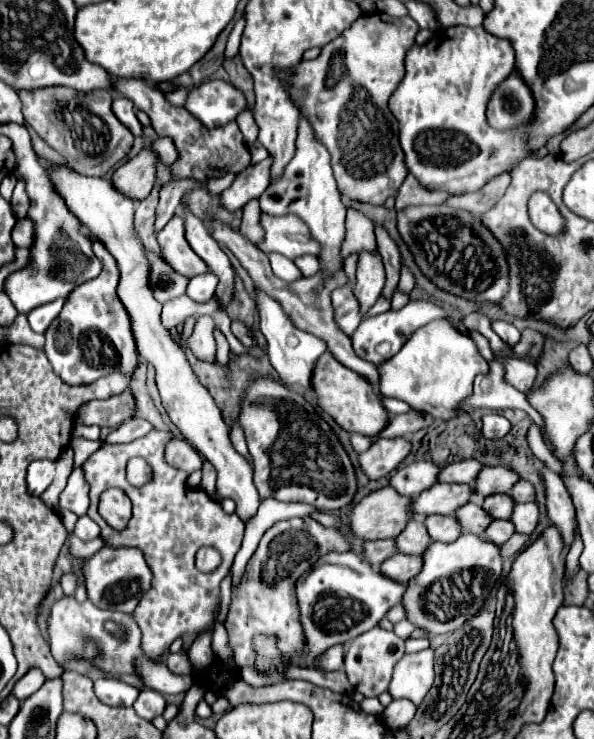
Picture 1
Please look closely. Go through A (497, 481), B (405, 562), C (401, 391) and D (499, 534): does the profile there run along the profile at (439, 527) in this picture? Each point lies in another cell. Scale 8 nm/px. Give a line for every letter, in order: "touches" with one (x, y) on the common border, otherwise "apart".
A: apart
B: apart
C: apart
D: apart

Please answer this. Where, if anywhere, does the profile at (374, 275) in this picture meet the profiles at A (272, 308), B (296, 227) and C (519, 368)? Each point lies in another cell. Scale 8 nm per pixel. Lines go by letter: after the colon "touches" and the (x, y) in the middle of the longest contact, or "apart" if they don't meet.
A: apart
B: apart
C: apart

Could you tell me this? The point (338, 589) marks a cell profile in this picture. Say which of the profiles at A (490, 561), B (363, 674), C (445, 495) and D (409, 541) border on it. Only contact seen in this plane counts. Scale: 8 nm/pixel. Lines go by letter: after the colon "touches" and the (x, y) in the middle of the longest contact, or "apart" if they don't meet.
A: touches (403, 593)
B: touches (360, 634)
C: apart
D: apart

